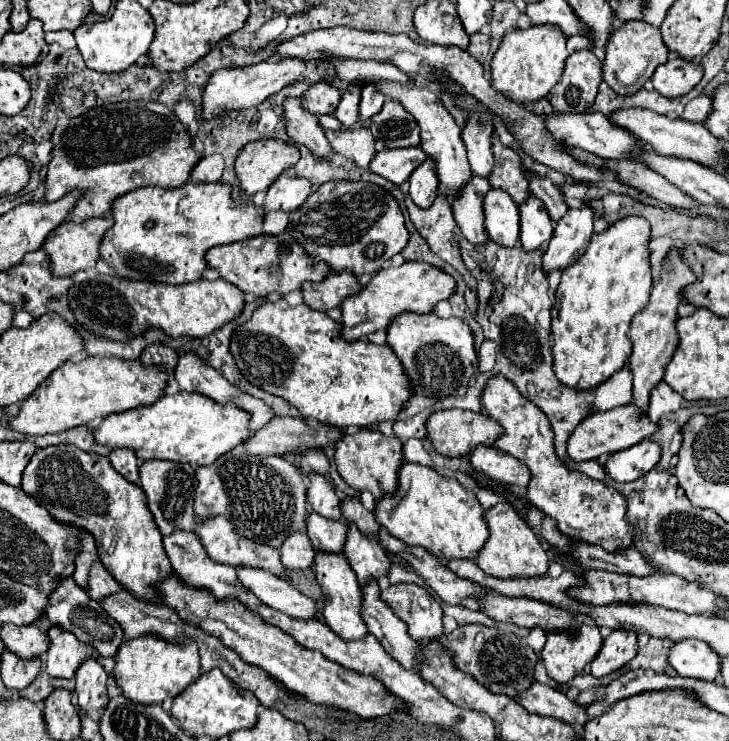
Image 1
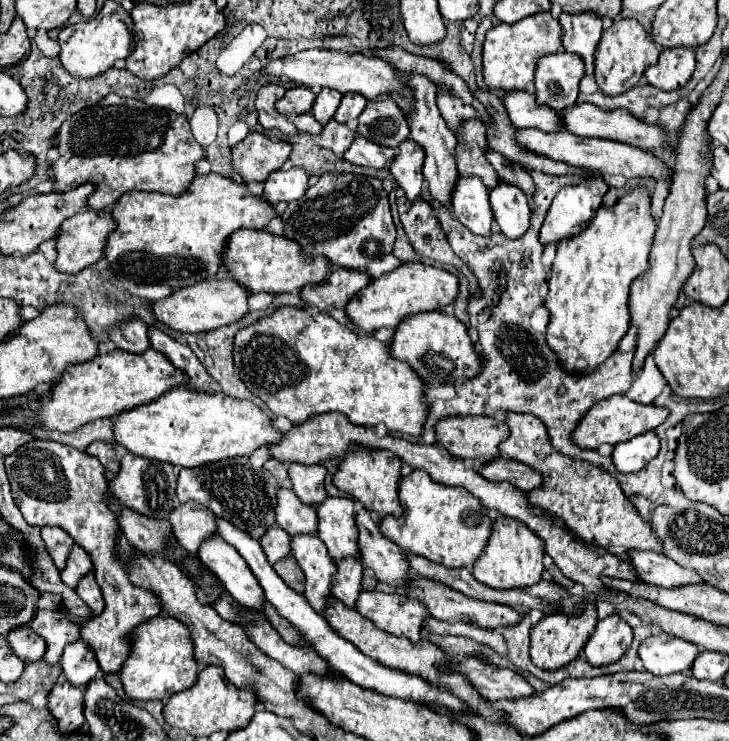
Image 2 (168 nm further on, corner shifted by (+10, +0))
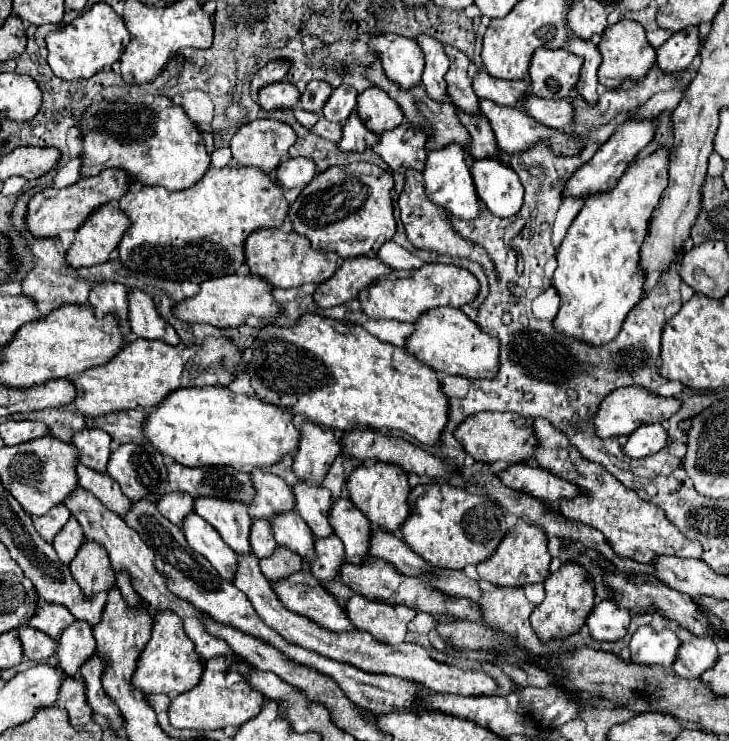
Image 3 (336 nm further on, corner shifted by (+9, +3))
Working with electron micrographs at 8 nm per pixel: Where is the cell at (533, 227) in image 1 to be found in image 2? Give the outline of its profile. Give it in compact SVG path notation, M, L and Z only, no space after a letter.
M498 180L498 186L490 190L490 206L494 220L500 226L502 234L508 238L520 238L530 226L530 204L528 196L512 184Z

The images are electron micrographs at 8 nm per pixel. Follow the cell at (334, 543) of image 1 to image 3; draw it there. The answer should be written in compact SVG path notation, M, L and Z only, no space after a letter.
M251 471L251 477L257 489L257 497L249 507L251 515L255 515L257 519L271 519L273 515L289 513L295 509L293 491L285 483L285 479L271 473L265 475L261 471Z

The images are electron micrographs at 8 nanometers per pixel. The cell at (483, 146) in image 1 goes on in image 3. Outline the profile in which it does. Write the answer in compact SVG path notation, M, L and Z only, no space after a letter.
M421 35L417 41L425 53L425 73L421 81L427 95L435 101L451 101L445 81L445 73L449 71L449 57L443 51L443 45L427 35Z

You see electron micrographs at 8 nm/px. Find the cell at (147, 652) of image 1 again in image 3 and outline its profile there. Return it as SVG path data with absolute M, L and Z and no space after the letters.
M169 609L155 611L151 639L137 659L137 667L133 673L133 685L141 689L145 695L151 695L151 693L179 695L195 687L201 679L201 673L203 673L203 663L199 661L193 649L193 641L183 631L181 617L177 617L177 613L169 613Z

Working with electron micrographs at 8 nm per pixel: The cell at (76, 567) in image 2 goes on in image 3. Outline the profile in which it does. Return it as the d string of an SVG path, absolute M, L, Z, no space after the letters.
M71 517L67 521L65 529L61 529L61 533L53 539L53 547L63 565L69 565L75 559L75 555L83 543L85 543L85 535L81 533L81 525L77 523L75 517Z

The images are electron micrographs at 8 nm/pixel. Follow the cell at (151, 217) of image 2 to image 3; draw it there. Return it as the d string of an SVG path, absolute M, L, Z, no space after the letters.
M223 167L209 169L201 181L193 187L177 193L169 193L163 187L139 187L129 189L119 199L119 209L129 217L131 225L125 231L117 251L119 261L125 269L149 277L161 277L169 281L193 281L203 283L213 277L223 277L235 273L243 263L243 243L249 233L267 227L279 227L287 215L289 203L283 197L281 185L277 185L269 175L253 167Z

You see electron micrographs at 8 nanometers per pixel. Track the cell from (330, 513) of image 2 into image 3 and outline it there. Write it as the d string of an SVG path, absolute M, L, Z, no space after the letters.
M297 483L293 487L295 501L297 501L297 513L303 517L303 521L311 527L315 537L331 537L335 535L329 515L333 509L333 495L325 487L315 487L311 483Z

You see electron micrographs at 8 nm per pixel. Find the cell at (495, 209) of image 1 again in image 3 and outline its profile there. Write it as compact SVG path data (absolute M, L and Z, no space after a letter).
M447 145L445 149L431 151L427 155L423 179L425 179L425 189L427 189L427 195L431 197L431 201L435 201L437 205L447 209L453 217L473 221L481 215L481 203L479 203L479 197L475 191L471 171L465 163L465 151L461 149L461 145Z

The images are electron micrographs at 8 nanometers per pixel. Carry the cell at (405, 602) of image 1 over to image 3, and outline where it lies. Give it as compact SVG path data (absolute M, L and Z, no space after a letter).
M353 595L347 603L347 615L357 629L367 631L389 645L399 645L405 641L407 625L417 611L407 605L381 605L363 595Z

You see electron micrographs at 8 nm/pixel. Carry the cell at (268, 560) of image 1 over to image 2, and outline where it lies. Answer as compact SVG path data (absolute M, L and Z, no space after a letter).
M178 504L168 516L168 522L172 524L172 534L176 536L180 546L184 546L190 554L196 554L198 546L208 536L212 536L212 532L216 532L214 516L202 504Z

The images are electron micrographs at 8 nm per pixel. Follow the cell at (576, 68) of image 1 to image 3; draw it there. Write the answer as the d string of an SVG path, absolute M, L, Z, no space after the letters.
M537 49L529 75L533 93L543 99L567 99L579 81L581 57L565 49Z

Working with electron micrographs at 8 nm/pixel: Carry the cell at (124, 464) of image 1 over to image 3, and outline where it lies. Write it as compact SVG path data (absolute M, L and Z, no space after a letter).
M83 429L73 437L73 445L79 449L79 459L89 469L99 473L107 471L107 461L111 457L111 437L103 429Z

